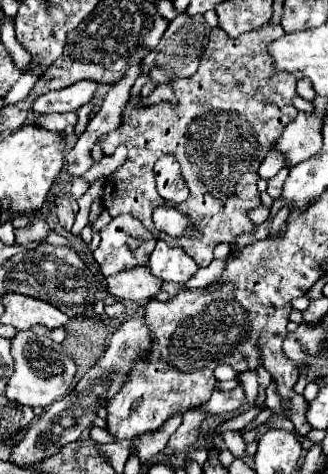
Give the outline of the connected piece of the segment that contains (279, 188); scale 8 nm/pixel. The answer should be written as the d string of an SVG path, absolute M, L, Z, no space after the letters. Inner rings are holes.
M285 166L285 168L279 170L277 176L273 176L273 178L269 180L269 188L267 188L267 192L269 192L271 198L279 198L279 196L281 196L281 192L283 192L283 184L285 184L287 176L289 176L289 168Z

